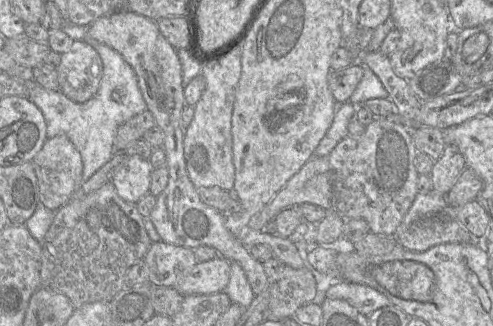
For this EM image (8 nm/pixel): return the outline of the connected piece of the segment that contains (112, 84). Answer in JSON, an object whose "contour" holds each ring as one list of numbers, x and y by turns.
{"contour":[[64,19,62,31,73,40,85,41,98,52,103,63,103,76,98,92,86,102,76,103,61,91,47,90,34,81,25,81,27,98,42,111,47,124,47,138,64,134,78,149,83,163,82,182,85,182,115,154,114,138,118,128,135,115,144,112,147,104,138,87,136,73,121,54,90,38,87,25,75,25]]}

